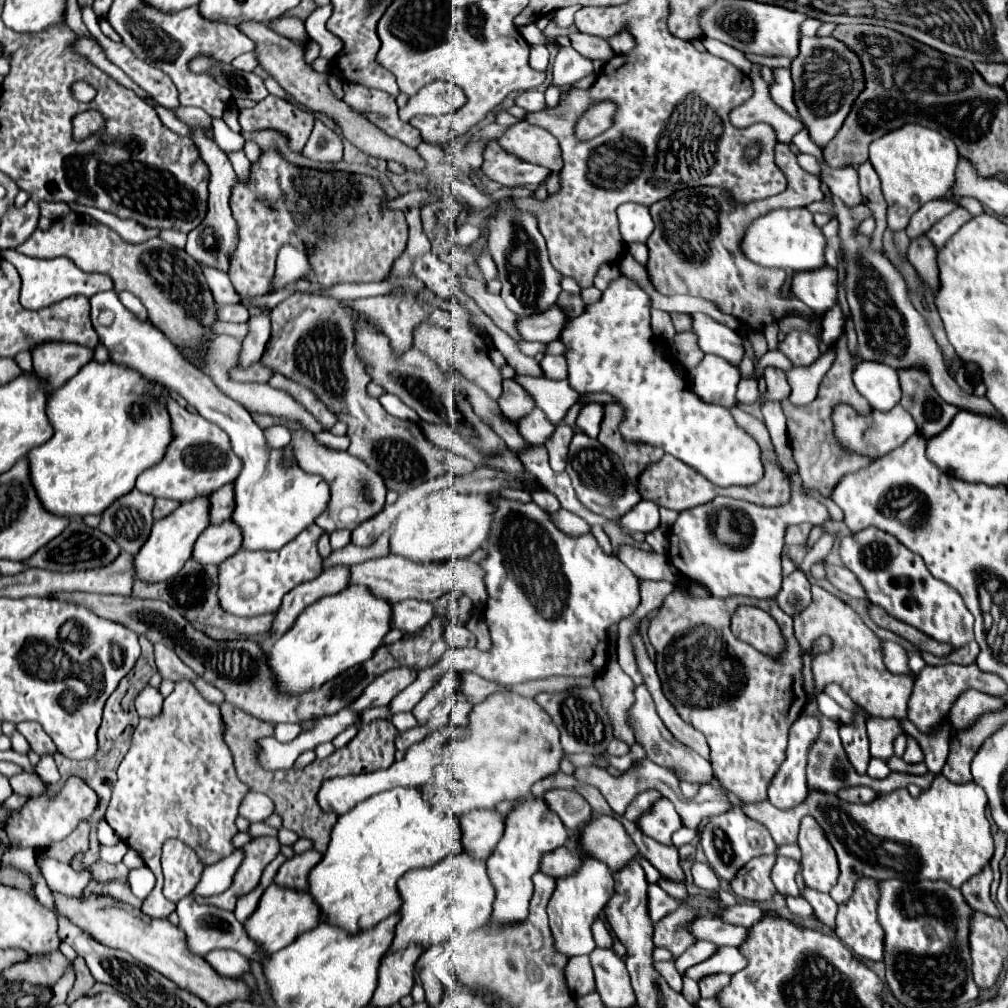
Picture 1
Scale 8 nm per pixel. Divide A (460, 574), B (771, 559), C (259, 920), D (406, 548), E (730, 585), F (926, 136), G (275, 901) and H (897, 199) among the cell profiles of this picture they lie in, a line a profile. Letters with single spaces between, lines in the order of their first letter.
A
B E
C G
D
F H

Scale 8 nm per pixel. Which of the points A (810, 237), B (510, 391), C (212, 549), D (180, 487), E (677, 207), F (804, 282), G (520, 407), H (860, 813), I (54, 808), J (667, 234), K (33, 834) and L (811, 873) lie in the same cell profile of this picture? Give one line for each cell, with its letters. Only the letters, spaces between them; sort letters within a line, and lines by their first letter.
A
B G
C
D
E J
F
H
I K
L

